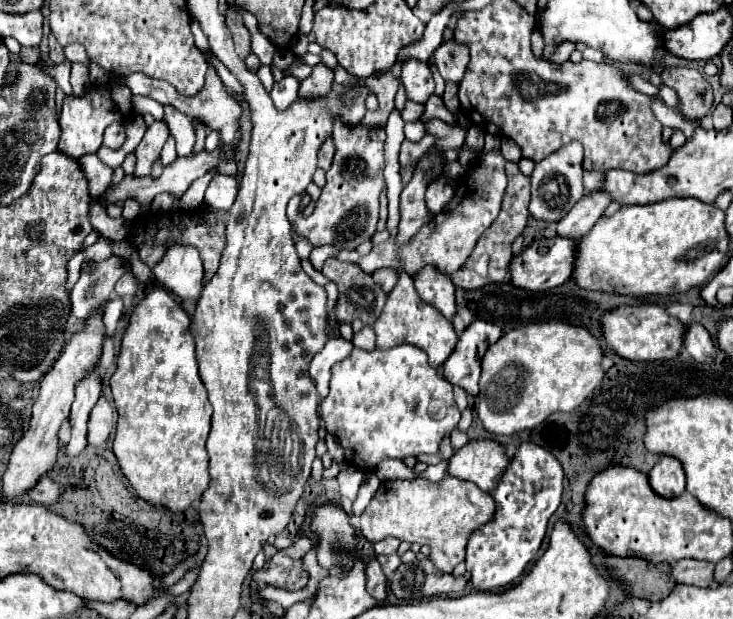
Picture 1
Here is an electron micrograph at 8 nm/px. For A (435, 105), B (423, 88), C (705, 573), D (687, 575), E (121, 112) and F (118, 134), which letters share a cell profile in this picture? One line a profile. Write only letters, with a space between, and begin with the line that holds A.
A
B
C D
E
F

